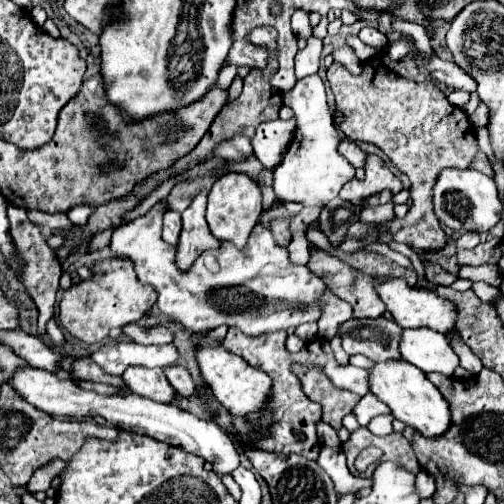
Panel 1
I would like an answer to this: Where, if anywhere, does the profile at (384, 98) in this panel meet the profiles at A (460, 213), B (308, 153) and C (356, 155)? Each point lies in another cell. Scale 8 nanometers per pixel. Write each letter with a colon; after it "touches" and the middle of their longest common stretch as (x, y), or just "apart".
A: touches (434, 183)
B: touches (338, 130)
C: touches (349, 139)

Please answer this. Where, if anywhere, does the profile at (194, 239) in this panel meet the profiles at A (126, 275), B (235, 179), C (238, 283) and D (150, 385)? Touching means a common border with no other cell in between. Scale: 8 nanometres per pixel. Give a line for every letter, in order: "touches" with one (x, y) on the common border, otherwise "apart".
A: apart
B: touches (206, 219)
C: touches (195, 260)
D: apart

